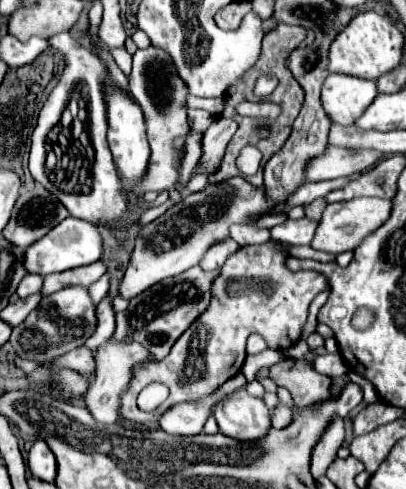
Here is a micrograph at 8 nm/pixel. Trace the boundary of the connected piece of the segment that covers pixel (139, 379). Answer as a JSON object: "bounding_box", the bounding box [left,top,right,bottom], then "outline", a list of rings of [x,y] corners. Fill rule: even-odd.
{"bounding_box":[121,241,329,423],"outline":[[[271,241],[263,245],[241,247],[221,267],[219,279],[215,279],[211,307],[177,339],[171,353],[157,363],[137,367],[135,379],[127,395],[123,395],[121,417],[133,423],[155,423],[161,413],[181,401],[197,401],[211,395],[219,385],[237,375],[245,361],[245,341],[251,333],[265,333],[271,349],[285,351],[291,347],[307,321],[311,301],[329,288],[328,279],[313,270],[287,271],[283,267],[285,253],[279,251]],[[153,381],[161,381],[169,387],[169,401],[159,409],[147,413],[137,407],[137,395],[143,387]]]}

